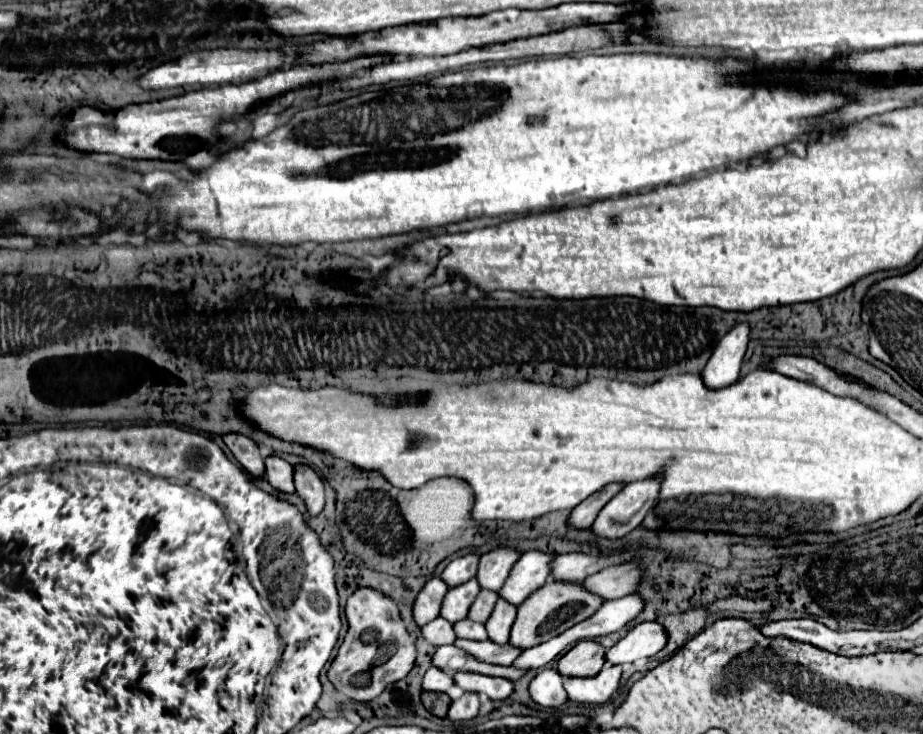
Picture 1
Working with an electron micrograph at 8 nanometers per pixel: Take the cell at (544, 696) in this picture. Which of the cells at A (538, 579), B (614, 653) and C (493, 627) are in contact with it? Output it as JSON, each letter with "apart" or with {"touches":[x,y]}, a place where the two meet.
{"A":"apart","B":"apart","C":"apart"}

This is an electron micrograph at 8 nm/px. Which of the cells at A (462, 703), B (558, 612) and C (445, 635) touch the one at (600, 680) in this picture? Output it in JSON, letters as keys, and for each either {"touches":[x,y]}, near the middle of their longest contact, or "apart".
{"A":"apart","B":"apart","C":"apart"}

